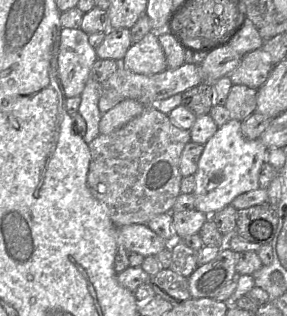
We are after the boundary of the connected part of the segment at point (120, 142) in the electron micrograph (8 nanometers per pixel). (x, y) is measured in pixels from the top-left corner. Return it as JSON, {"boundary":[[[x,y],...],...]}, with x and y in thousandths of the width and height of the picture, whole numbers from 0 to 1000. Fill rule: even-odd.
{"boundary":[[[505,335],[495,358],[439,396],[390,421],[345,424],[307,456],[317,497],[303,551],[307,595],[408,722],[456,709],[512,712],[540,684],[599,665],[613,627],[631,614],[627,497],[662,446],[659,411],[610,399],[578,361]]]}

